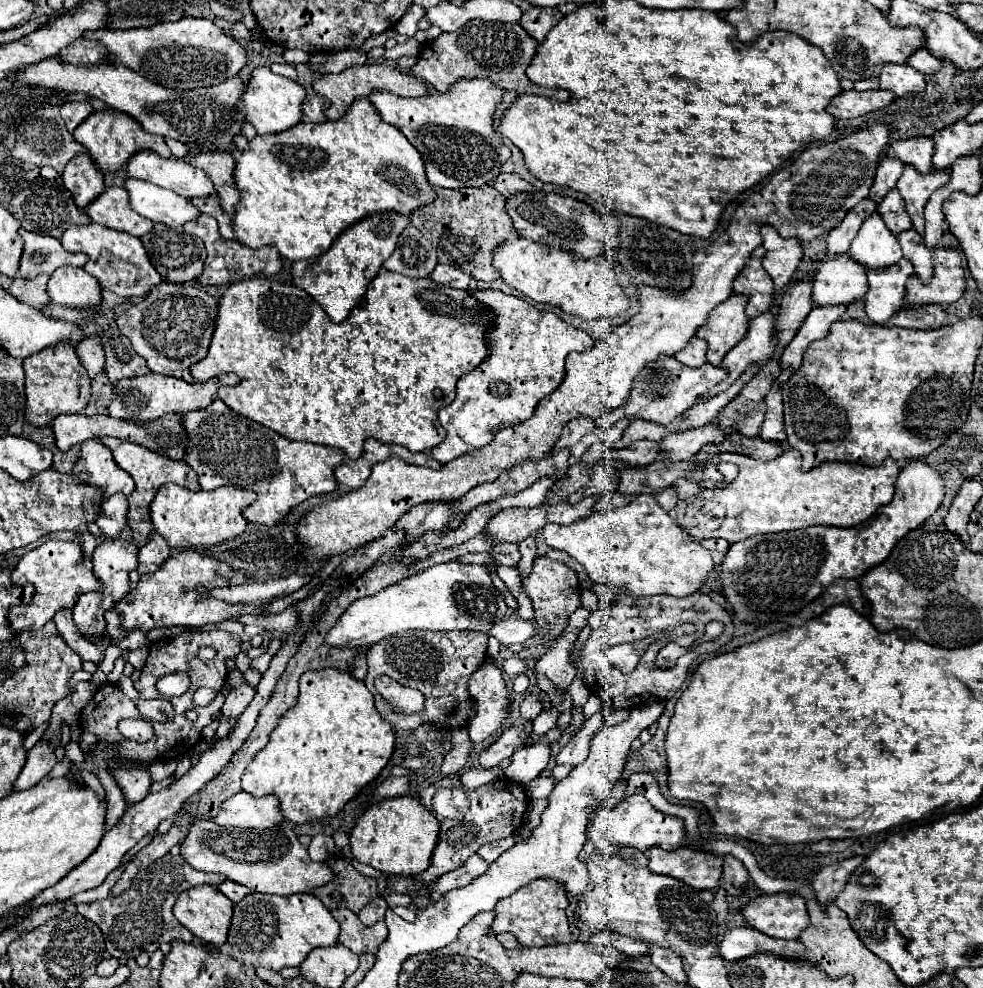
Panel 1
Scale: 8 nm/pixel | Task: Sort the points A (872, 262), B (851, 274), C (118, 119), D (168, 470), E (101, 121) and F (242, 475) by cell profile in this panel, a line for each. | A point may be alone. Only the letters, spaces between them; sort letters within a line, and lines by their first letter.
A
B
C E
D
F

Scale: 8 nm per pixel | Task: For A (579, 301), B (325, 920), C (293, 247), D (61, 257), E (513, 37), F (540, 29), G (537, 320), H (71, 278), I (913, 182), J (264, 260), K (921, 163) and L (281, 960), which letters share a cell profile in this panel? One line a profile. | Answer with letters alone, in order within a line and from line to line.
A
B L
C
D
E
F
G
H
I
J
K

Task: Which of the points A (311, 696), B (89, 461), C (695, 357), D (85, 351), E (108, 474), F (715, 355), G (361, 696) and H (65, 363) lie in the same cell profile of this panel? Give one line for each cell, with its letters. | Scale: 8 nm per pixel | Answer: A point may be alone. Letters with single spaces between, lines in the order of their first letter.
A G
B E
C
D
F
H

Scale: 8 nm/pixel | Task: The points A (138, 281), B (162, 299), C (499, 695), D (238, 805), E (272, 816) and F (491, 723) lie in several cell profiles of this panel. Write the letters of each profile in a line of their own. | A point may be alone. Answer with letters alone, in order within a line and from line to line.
A
B
C F
D E

